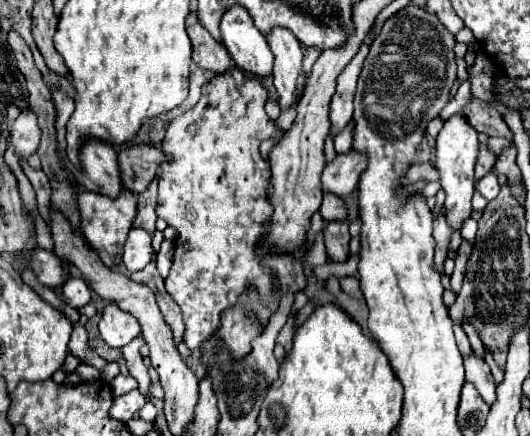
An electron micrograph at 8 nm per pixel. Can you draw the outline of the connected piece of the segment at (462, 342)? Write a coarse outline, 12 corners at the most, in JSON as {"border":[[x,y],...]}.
{"border":[[455,327],[457,347],[463,357],[471,355],[471,343],[461,327]]}

